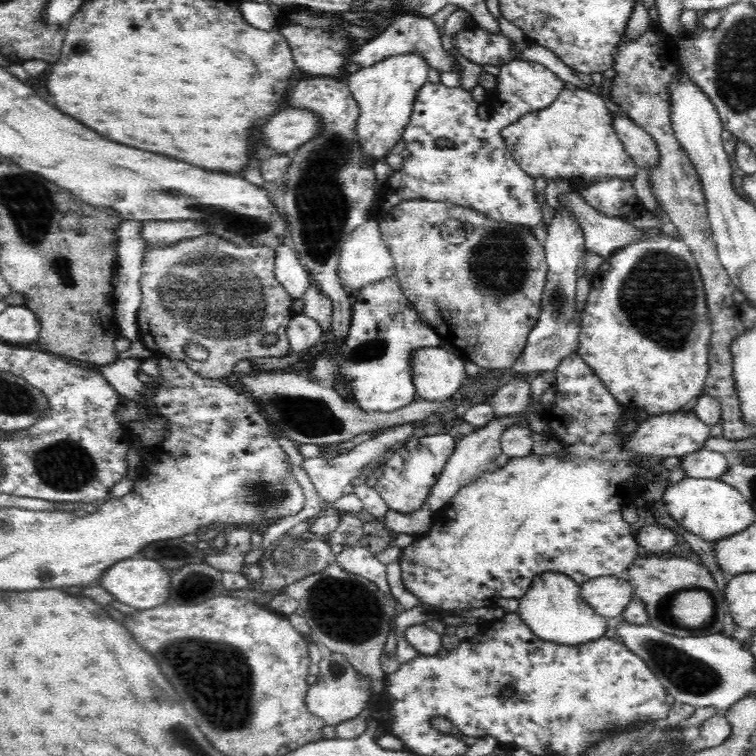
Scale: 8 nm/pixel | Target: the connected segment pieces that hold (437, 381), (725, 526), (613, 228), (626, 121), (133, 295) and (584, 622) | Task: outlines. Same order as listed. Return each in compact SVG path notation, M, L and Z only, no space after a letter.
M418 348L410 360L412 382L416 392L424 400L446 400L463 385L466 377L464 362L456 351L450 352L444 348Z
M685 477L668 486L663 492L662 500L674 521L708 542L742 532L755 522L755 512L743 494L734 486L718 479Z
M560 190L559 204L578 221L585 238L586 252L595 252L606 260L616 250L639 241L646 228L637 228L627 220L608 216L588 205L579 192Z
M613 115L613 129L618 138L623 142L626 152L638 167L649 169L657 167L659 150L656 141L630 117L625 115Z
M122 219L114 231L115 242L115 265L112 279L112 299L114 299L114 315L121 336L135 341L139 336L138 310L143 302L141 292L141 278L143 275L142 264L148 246L141 236L142 222L137 220Z
M556 571L543 572L532 581L526 594L519 598L517 613L536 636L558 644L582 644L610 633L608 619L582 599L580 585L568 575Z

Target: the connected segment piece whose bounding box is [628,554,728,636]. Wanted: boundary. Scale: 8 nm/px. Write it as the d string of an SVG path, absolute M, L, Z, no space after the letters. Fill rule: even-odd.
M649 554L640 555L635 562L628 568L628 581L634 587L634 597L646 603L646 612L650 617L650 625L656 629L674 634L674 636L688 636L688 628L680 625L672 616L671 606L674 598L679 592L686 590L705 590L714 598L714 616L707 622L708 628L698 628L696 634L716 634L724 630L724 620L728 618L728 603L722 595L718 594L717 584L710 571L703 564L696 564L688 558L672 556L672 554Z

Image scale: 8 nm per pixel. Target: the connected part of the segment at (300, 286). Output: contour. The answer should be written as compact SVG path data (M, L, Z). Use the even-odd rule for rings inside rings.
M287 243L275 249L274 278L287 290L288 295L300 299L310 288L310 273L303 267L299 255L294 253Z

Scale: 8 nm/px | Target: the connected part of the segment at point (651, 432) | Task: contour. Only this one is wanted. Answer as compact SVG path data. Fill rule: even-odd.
M692 410L688 413L668 412L658 414L646 419L639 428L625 436L623 440L624 451L633 452L635 456L677 456L681 457L703 448L703 444L710 437L710 427Z

